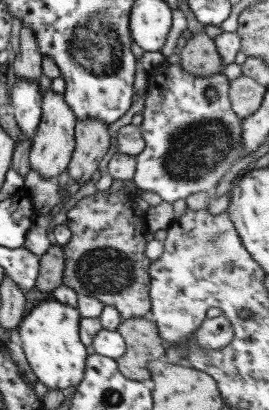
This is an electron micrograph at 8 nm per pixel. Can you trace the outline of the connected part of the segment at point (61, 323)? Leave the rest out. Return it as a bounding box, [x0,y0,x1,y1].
[16,298,88,390]

